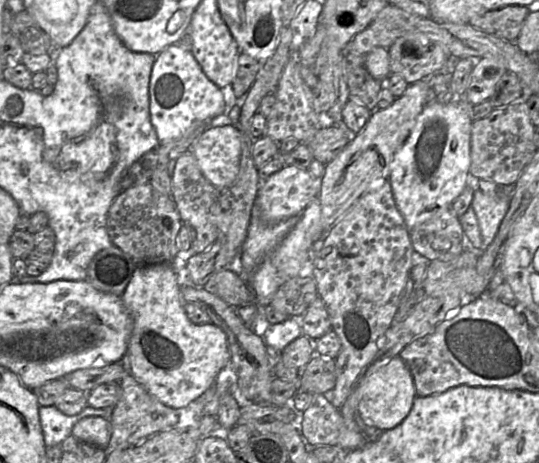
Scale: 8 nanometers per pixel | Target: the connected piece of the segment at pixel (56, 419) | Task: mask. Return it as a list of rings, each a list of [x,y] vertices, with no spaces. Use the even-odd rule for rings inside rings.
[[[54,405],[40,406],[38,409],[40,426],[46,447],[61,444],[72,432],[74,425],[81,419],[100,416],[110,419],[112,408],[96,409],[86,406],[80,413],[68,416],[60,412]]]

